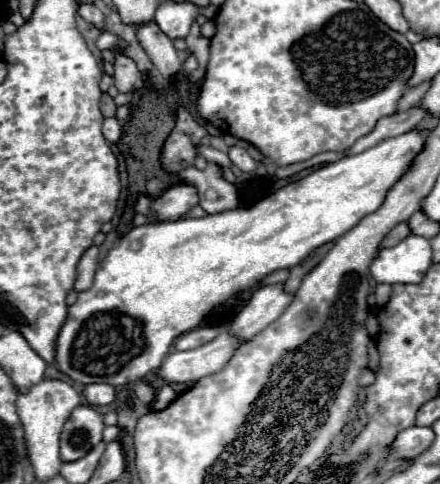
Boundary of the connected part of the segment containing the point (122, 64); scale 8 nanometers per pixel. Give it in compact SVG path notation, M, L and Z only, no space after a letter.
M116 54L116 62L114 62L116 88L120 92L130 92L140 82L140 78L142 78L142 74L140 74L136 62L124 54Z

